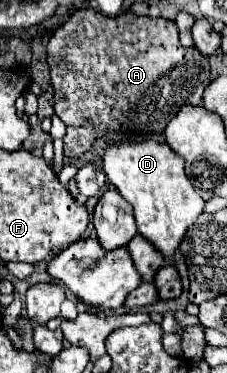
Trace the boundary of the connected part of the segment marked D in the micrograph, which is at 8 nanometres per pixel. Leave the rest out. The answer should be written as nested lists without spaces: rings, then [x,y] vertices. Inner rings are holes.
[[[118,141],[106,147],[102,163],[108,181],[132,205],[138,233],[154,243],[156,249],[160,249],[160,253],[170,259],[178,249],[186,229],[204,211],[204,199],[190,183],[184,171],[184,159],[166,143]]]

